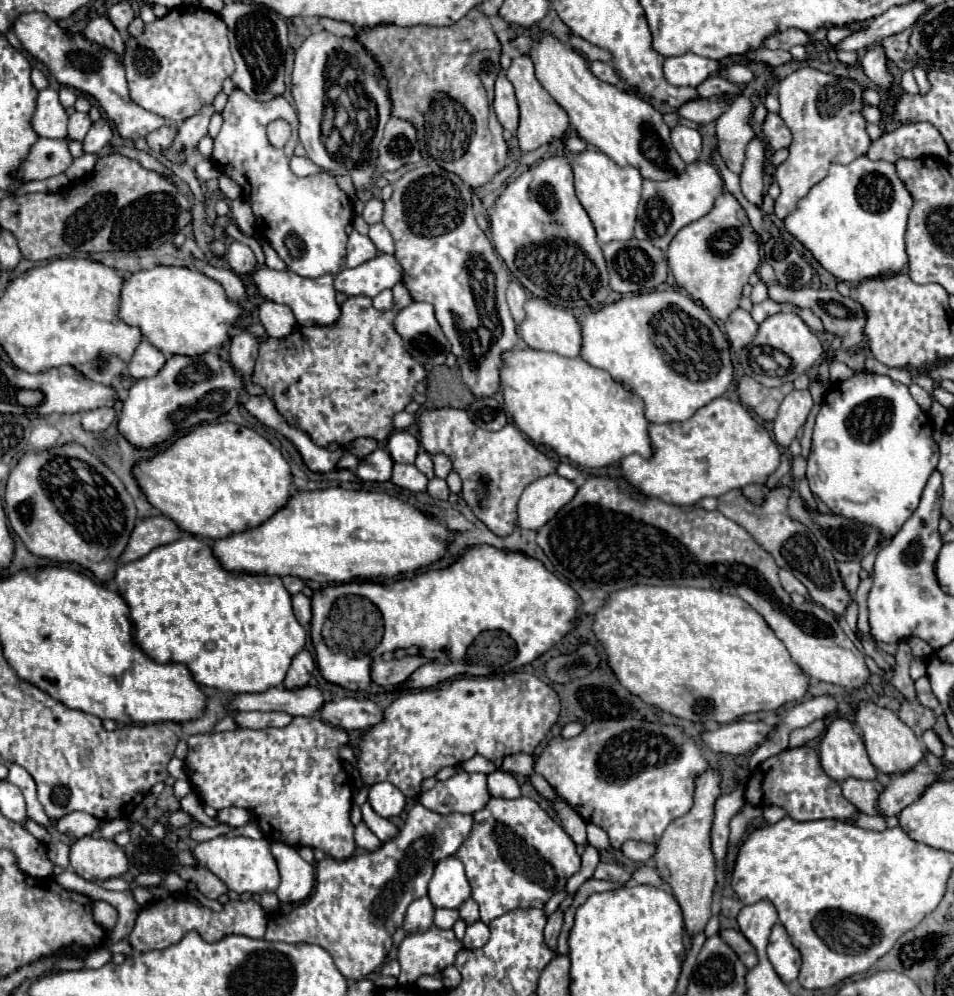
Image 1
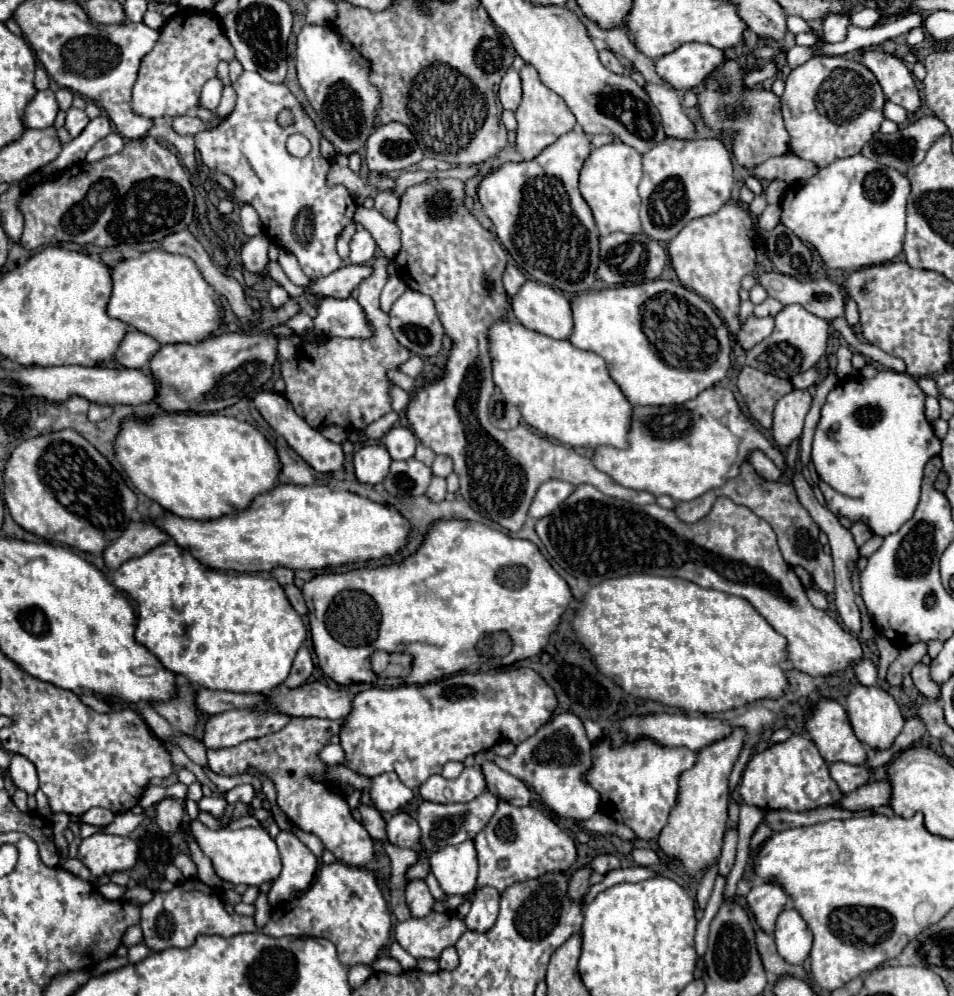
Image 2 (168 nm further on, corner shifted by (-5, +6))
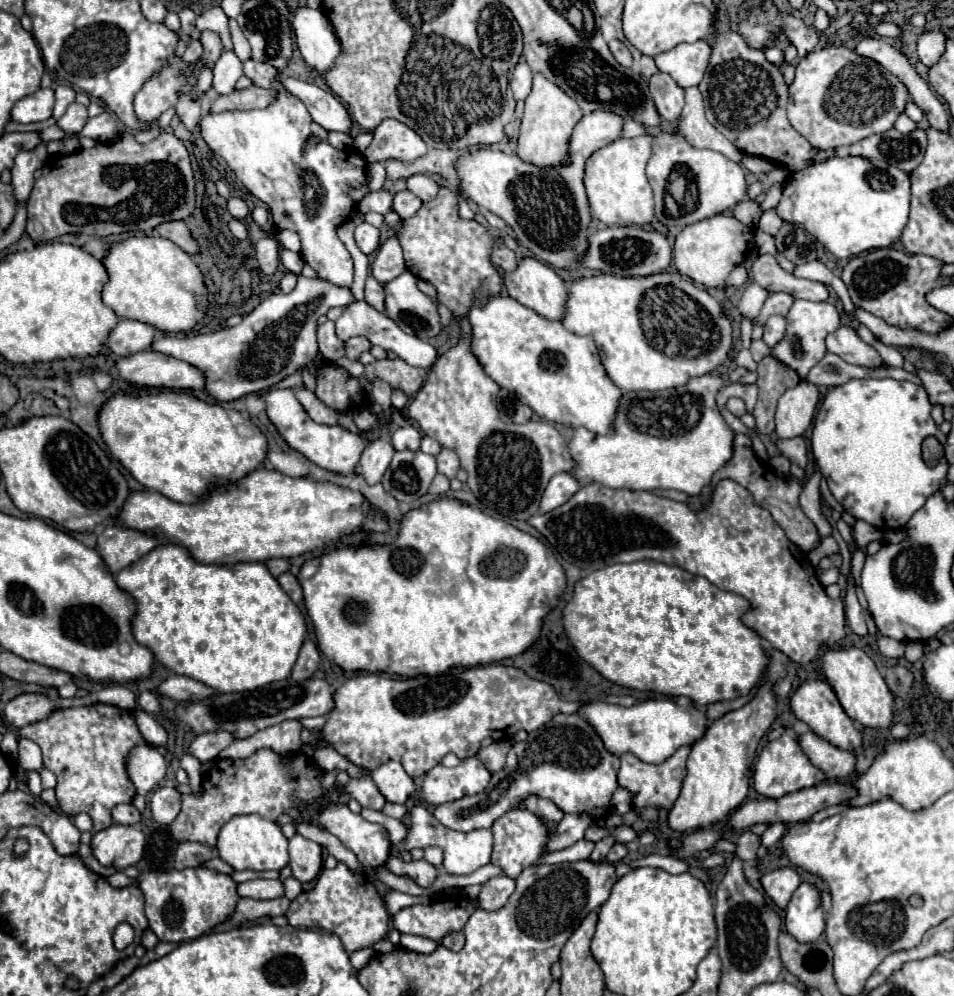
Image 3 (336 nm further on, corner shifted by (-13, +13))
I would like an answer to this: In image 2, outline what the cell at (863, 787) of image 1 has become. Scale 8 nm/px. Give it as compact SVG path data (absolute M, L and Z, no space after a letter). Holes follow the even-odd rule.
M832 762L832 764L828 764L828 770L830 770L830 776L834 778L834 782L838 784L840 792L844 792L844 794L860 788L870 778L868 768L852 766L846 762Z

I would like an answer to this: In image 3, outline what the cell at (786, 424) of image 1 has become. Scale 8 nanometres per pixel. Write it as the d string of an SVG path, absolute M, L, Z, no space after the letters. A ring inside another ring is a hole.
M800 381L778 399L776 409L776 433L780 439L792 439L806 433L812 425L820 393L816 385Z

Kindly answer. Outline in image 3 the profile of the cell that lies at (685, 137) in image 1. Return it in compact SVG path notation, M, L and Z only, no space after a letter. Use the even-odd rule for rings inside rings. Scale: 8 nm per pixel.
M666 73L652 75L650 89L652 89L652 97L662 119L678 121L684 107L684 89Z

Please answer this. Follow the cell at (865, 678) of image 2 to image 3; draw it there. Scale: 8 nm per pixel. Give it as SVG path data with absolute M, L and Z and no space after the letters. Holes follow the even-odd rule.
M916 641L906 643L904 658L908 662L914 663L914 661L918 661L918 659L922 659L922 655L924 655L923 642Z

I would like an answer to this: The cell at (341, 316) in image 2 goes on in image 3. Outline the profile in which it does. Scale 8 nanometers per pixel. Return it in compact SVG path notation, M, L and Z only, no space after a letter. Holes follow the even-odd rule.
M352 301L350 305L344 307L344 313L336 321L336 335L342 341L348 341L350 337L362 335L362 337L370 339L372 345L380 345L386 351L394 351L400 359L404 359L408 365L414 365L414 367L430 369L432 363L436 361L436 351L430 343L420 341L418 337L408 337L408 333L404 333L388 315L372 309L372 305L368 305L366 301Z

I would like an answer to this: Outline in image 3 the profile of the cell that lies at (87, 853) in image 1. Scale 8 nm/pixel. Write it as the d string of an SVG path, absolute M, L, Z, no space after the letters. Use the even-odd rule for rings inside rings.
M110 825L98 833L92 835L92 853L104 867L116 867L116 869L126 869L128 865L136 865L142 859L144 853L144 833L138 827L132 825Z

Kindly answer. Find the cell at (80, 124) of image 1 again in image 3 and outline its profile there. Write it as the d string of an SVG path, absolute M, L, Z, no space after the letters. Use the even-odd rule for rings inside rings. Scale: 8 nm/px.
M72 103L62 119L58 119L58 127L62 127L66 133L78 133L88 121L88 109L80 103Z

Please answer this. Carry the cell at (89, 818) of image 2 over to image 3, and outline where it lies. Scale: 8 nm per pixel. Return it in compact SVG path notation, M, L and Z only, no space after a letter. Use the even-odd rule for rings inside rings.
M116 805L112 809L112 821L122 825L136 825L140 821L140 813L134 809L134 805Z

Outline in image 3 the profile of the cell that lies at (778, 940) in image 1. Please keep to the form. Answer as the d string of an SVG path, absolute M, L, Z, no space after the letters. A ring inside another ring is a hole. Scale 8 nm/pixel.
M802 883L794 891L786 907L784 927L798 943L814 943L824 933L824 911L814 885Z

